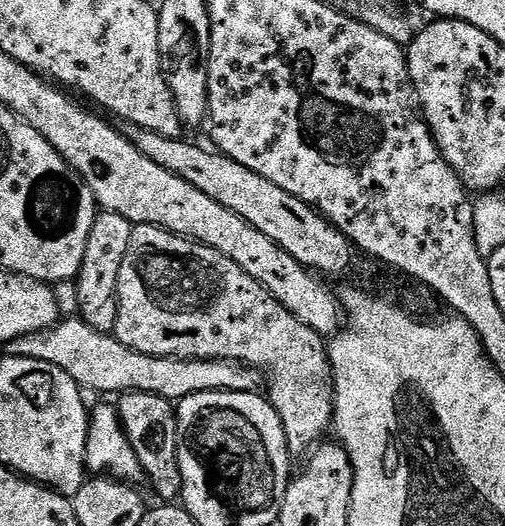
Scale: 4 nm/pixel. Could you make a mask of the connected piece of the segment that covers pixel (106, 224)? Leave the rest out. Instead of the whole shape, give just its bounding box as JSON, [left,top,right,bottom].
[75,211,132,334]

